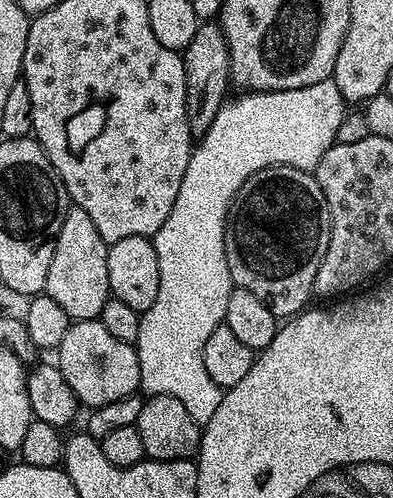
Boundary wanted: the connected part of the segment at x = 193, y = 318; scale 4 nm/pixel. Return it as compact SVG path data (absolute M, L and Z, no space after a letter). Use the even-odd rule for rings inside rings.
M331 79L311 83L307 87L288 89L287 91L267 91L266 93L245 91L237 96L241 97L235 98L234 101L233 98L226 100L219 111L219 115L215 115L215 123L211 123L208 131L200 134L193 153L189 156L187 171L183 175L183 183L179 183L179 195L175 195L175 207L171 207L171 215L167 215L163 227L159 227L159 231L154 233L151 238L155 247L155 255L159 259L159 295L155 295L155 303L151 303L149 310L141 314L139 335L135 346L139 359L139 371L141 372L141 389L149 395L162 393L163 395L171 395L171 399L179 399L179 403L183 403L183 407L187 407L191 419L195 419L195 423L200 426L209 421L211 415L215 415L215 410L221 402L222 390L214 386L211 375L207 375L207 367L203 367L203 347L207 343L211 331L215 331L215 327L219 327L224 322L227 299L235 288L225 262L225 219L229 215L229 204L235 199L239 187L243 187L243 183L247 183L247 179L251 179L251 175L255 175L260 169L266 169L272 165L286 165L296 169L316 170L319 159L323 159L323 155L335 144L339 123L343 123L347 112L347 102L343 99L343 95L339 95L339 87L335 87L335 83Z

